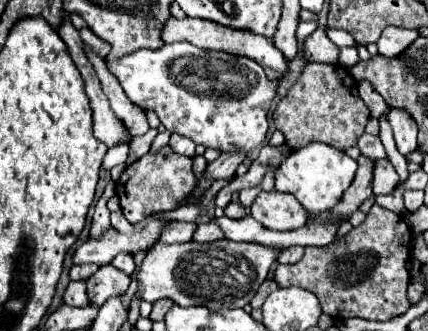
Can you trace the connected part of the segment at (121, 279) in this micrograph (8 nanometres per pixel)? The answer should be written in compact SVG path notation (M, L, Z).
M105 265L87 279L87 293L91 303L103 305L109 297L123 295L129 289L129 283L131 283L129 275L117 271L113 265Z

